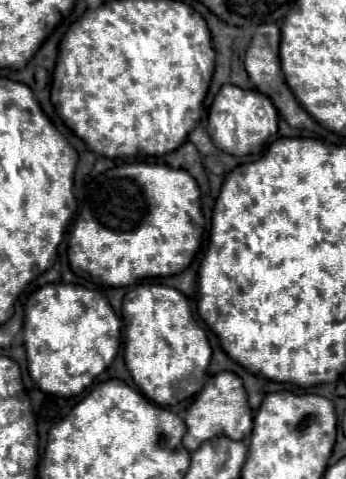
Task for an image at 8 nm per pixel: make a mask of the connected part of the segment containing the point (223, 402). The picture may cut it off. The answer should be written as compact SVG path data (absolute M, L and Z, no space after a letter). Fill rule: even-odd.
M219 372L211 376L211 380L205 384L205 388L197 394L195 402L187 410L185 416L187 434L183 436L183 446L191 452L197 450L205 440L213 436L227 436L231 440L243 440L251 434L253 426L253 412L247 404L247 392L241 384L241 378L233 372Z

